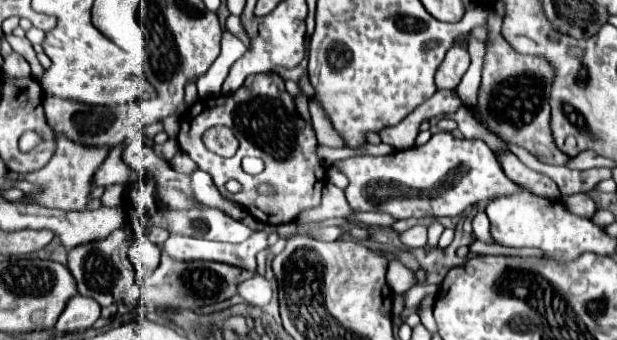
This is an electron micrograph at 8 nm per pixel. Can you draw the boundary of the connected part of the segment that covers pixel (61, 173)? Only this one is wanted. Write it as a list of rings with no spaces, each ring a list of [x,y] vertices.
[[[56,137],[56,145],[58,145],[58,149],[56,149],[54,157],[48,161],[48,165],[34,173],[22,175],[22,179],[44,187],[42,193],[32,195],[40,205],[56,207],[56,209],[64,209],[64,211],[86,209],[86,203],[90,201],[88,193],[92,191],[92,177],[94,177],[96,169],[100,167],[100,163],[106,159],[108,149],[106,147],[84,147],[84,145],[72,143],[62,137]]]

